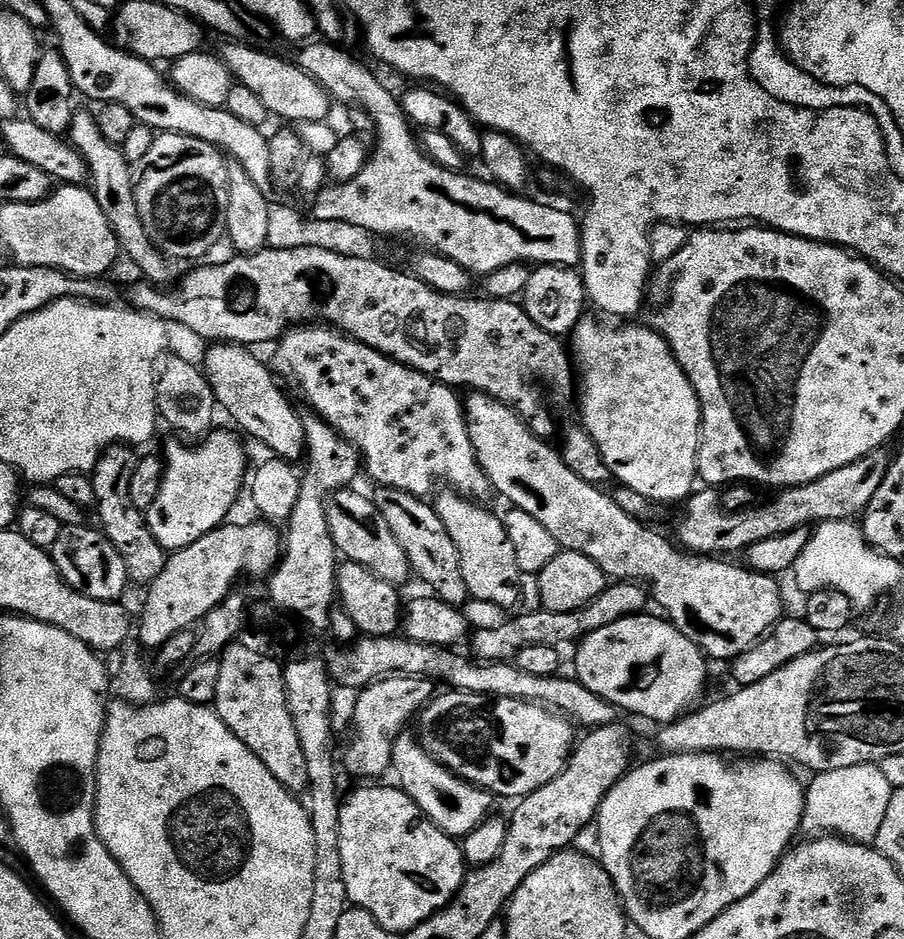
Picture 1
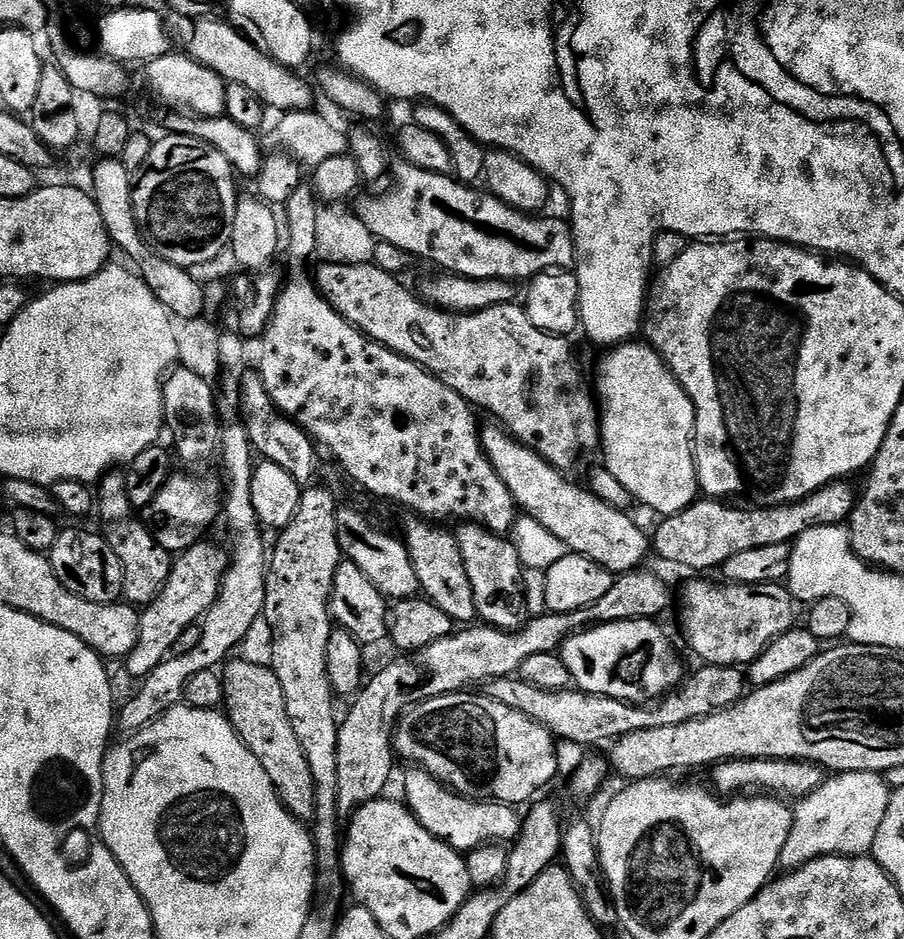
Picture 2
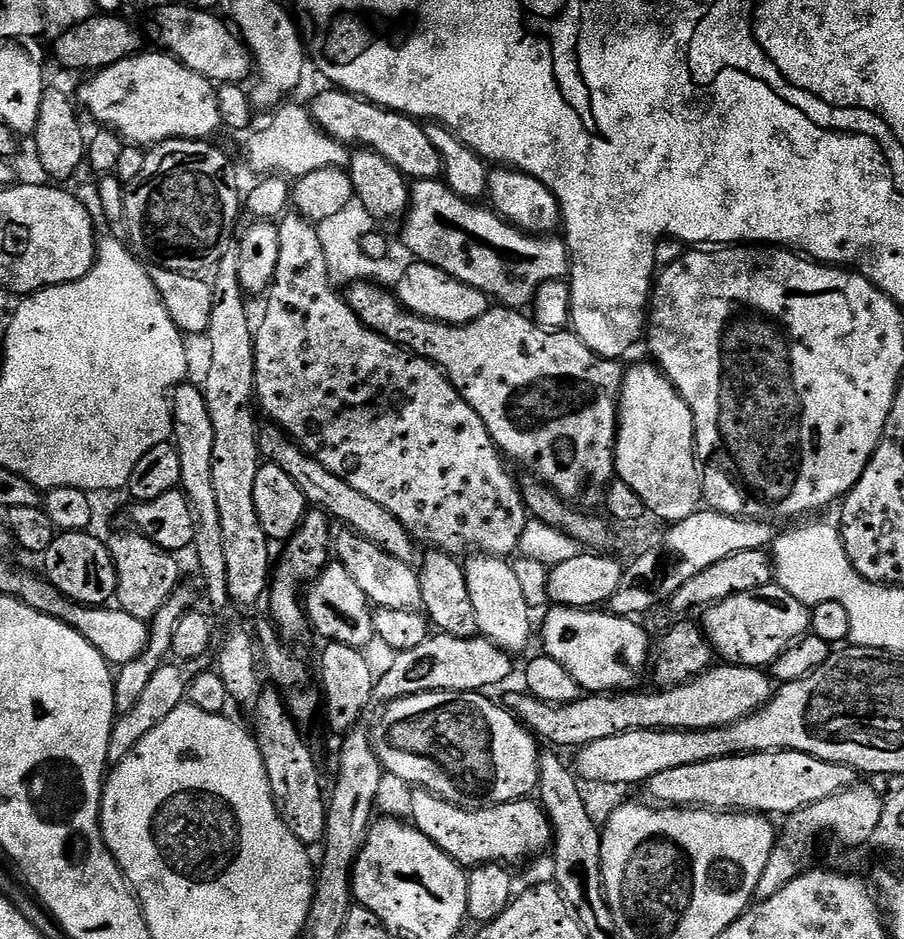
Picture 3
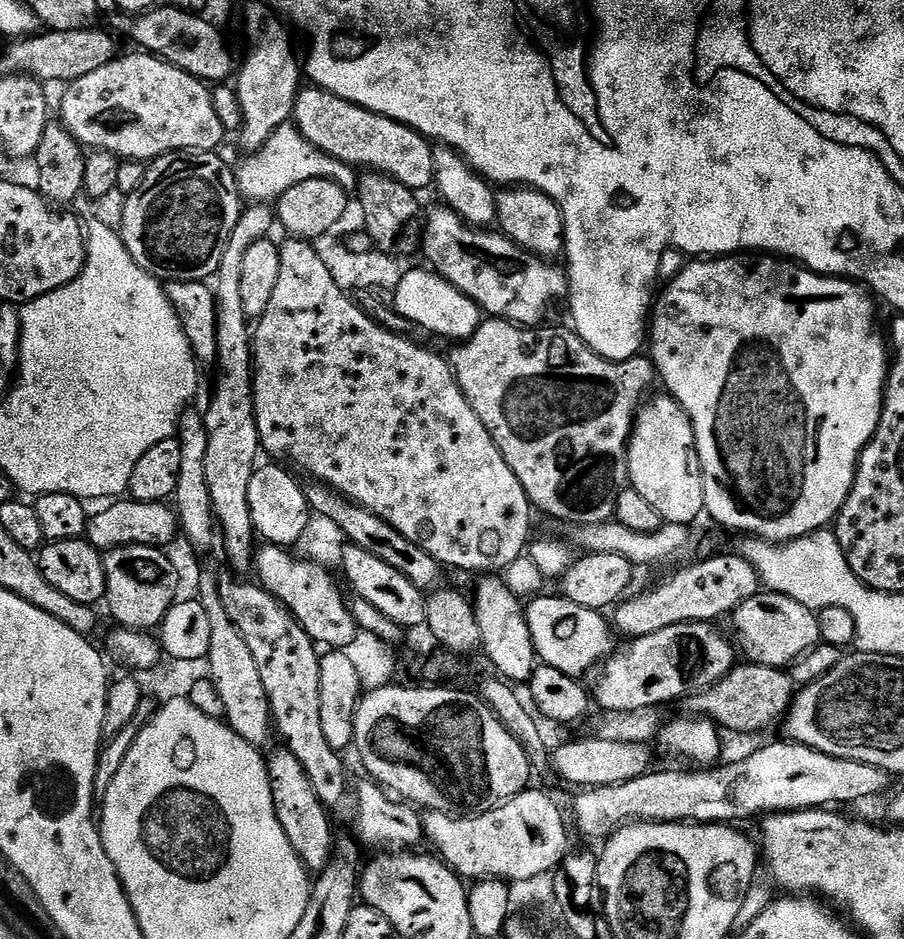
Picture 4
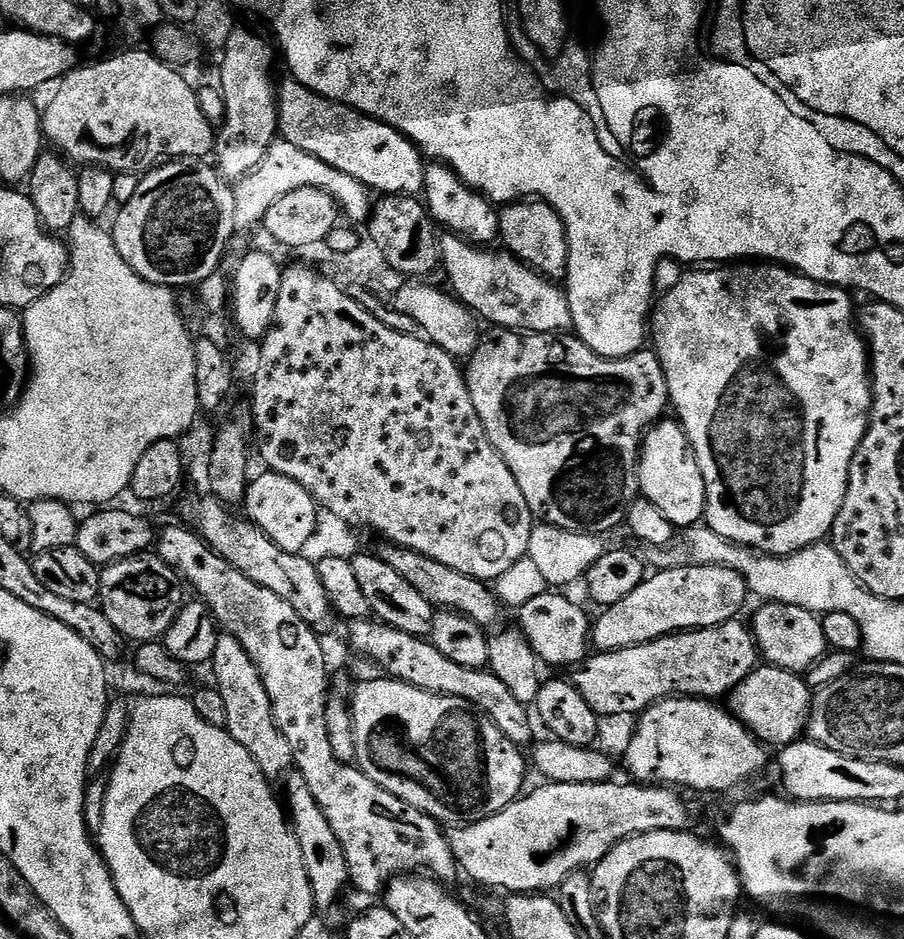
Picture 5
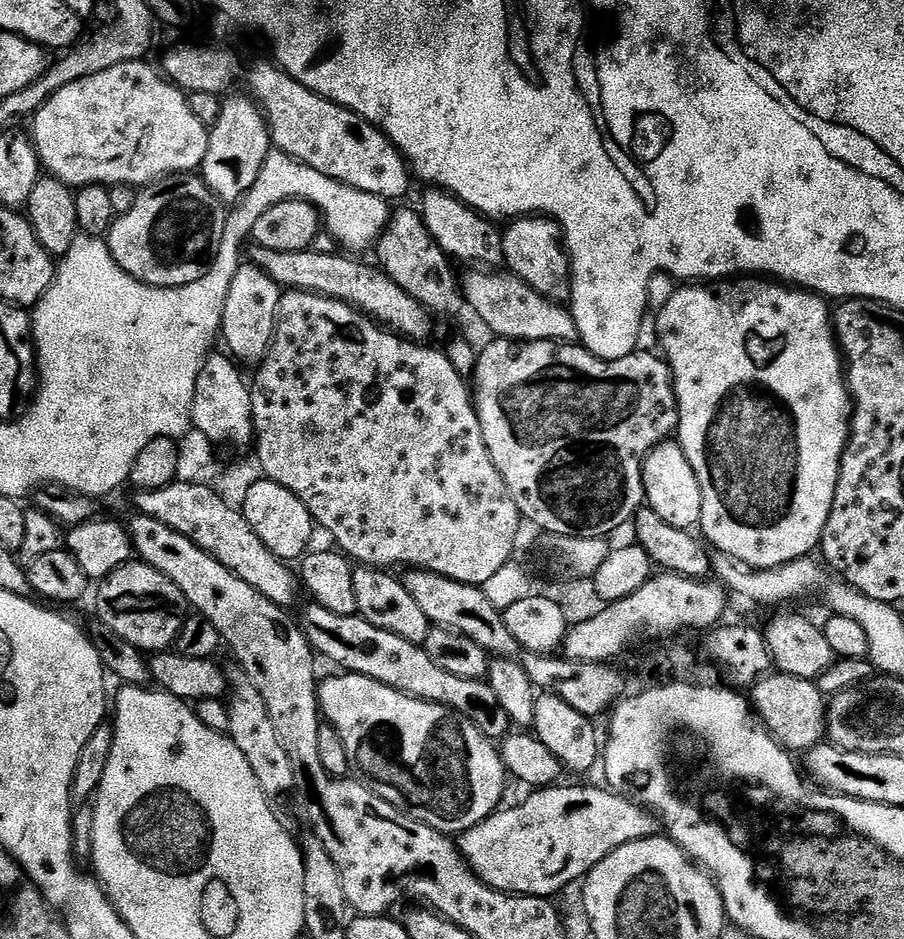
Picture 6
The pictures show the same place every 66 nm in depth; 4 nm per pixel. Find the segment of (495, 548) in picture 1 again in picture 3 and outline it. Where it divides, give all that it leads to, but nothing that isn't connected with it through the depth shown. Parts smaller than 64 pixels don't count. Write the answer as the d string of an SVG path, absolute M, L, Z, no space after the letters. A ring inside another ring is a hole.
M472 554L463 561L466 590L470 590L470 603L478 618L479 635L494 642L503 652L517 654L532 636L532 612L528 609L528 596L520 576L508 565L507 559L498 556Z

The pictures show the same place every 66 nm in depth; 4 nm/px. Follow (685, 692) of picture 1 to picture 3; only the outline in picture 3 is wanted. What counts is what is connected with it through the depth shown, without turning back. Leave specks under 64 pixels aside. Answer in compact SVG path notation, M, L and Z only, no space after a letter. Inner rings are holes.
M549 609L544 620L543 651L566 666L580 689L588 694L628 694L641 687L644 667L650 664L650 644L648 648L648 632L640 622L614 616L608 610Z

